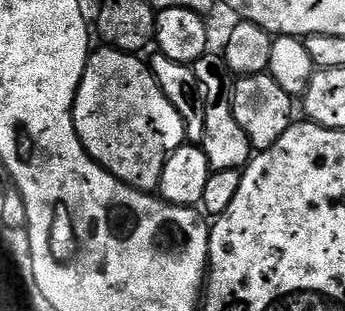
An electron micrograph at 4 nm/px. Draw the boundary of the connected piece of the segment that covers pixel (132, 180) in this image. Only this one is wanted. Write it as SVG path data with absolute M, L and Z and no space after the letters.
M93 49L88 56L72 109L74 128L82 140L84 151L102 169L136 190L155 191L162 180L162 168L166 168L166 160L179 146L185 145L184 121L182 116L178 116L178 108L166 100L149 63L140 59L143 57L126 50L100 49L104 50Z

